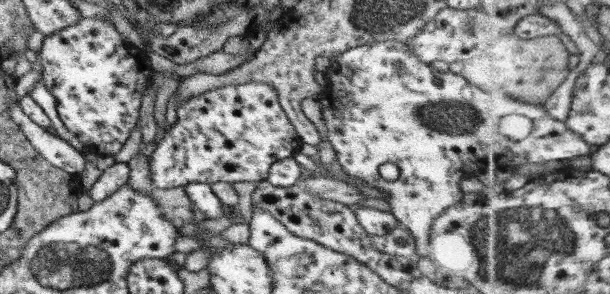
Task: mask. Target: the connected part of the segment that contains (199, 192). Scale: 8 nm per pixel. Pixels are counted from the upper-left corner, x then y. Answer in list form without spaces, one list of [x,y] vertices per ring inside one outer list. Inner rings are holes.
[[[189,183],[183,188],[188,194],[190,201],[194,204],[196,211],[204,215],[204,219],[220,219],[228,218],[229,216],[237,218],[236,213],[229,211],[223,205],[207,183]]]

